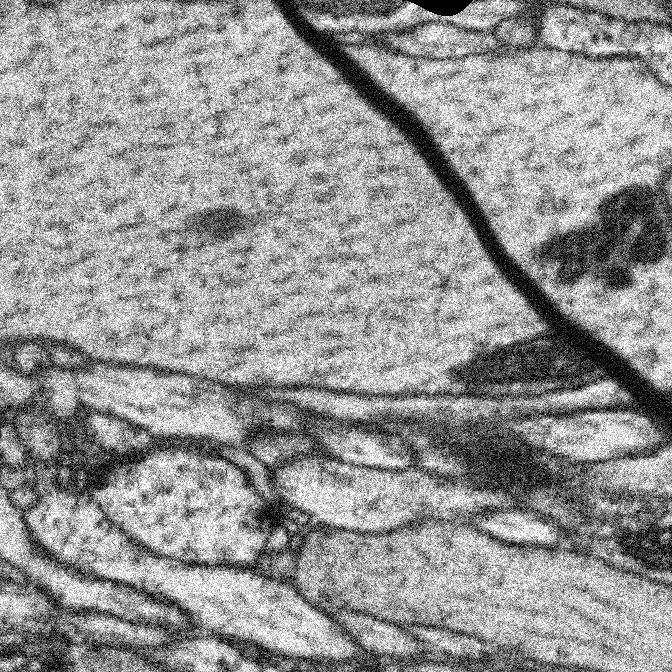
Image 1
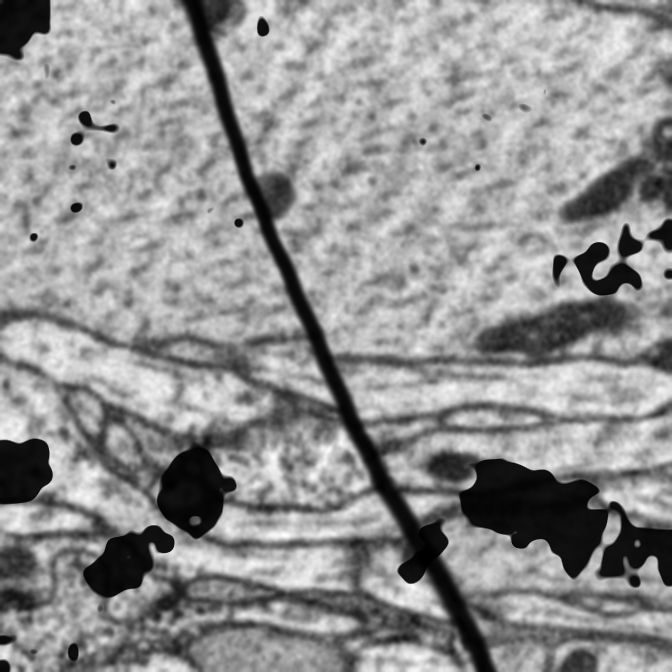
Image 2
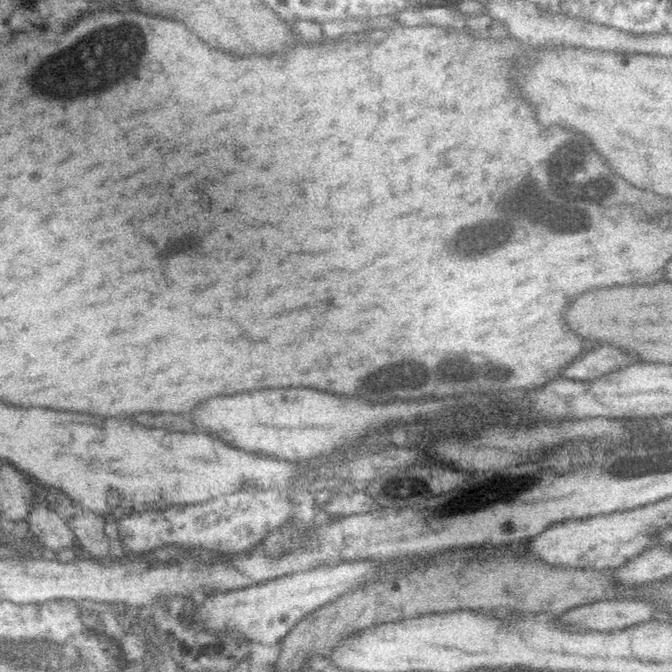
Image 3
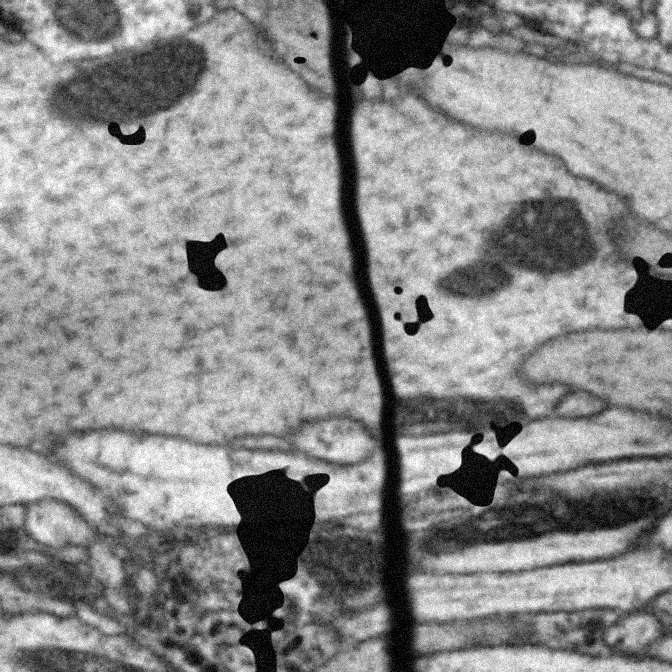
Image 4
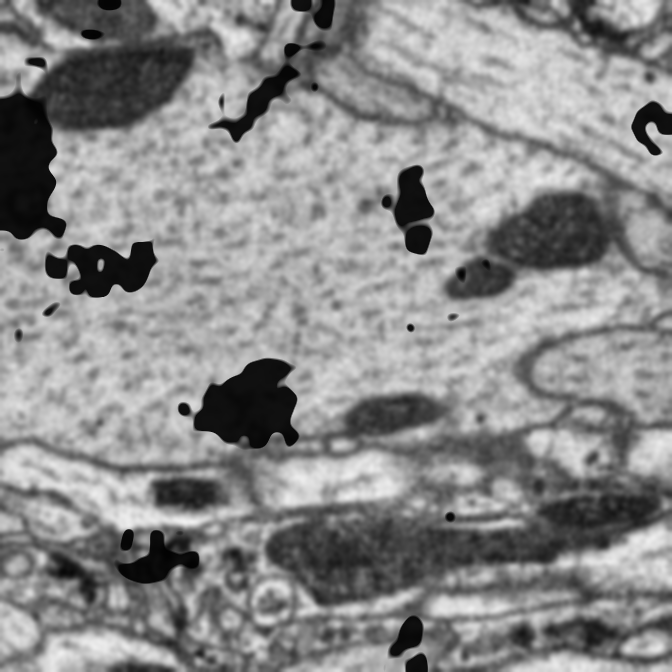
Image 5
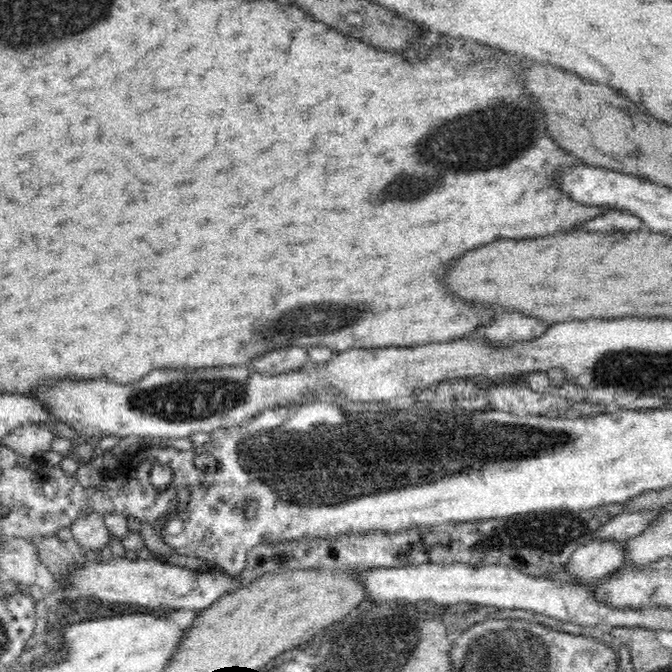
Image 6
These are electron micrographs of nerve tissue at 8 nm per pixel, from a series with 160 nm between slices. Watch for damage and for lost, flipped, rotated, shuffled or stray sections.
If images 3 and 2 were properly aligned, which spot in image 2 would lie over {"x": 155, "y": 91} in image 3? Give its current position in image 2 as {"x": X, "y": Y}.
{"x": 232, "y": 54}

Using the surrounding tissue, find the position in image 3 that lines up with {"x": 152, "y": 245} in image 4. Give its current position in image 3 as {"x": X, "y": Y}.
{"x": 90, "y": 234}

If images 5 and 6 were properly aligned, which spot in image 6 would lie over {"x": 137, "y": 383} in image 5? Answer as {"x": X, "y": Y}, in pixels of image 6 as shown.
{"x": 106, "y": 288}

